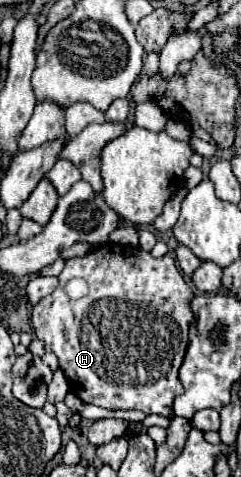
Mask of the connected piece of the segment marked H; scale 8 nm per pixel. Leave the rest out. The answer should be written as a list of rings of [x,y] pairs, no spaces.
[[[107,242],[89,250],[85,256],[65,262],[59,274],[59,288],[33,308],[31,324],[35,338],[59,358],[71,392],[83,402],[107,410],[139,410],[147,416],[159,414],[171,418],[173,398],[183,392],[177,372],[187,348],[187,328],[191,322],[187,302],[191,298],[193,290],[169,254],[153,258],[145,250]]]

